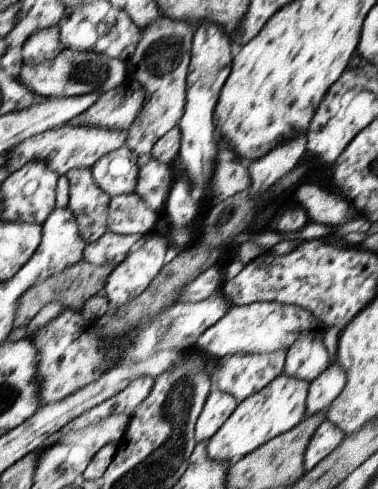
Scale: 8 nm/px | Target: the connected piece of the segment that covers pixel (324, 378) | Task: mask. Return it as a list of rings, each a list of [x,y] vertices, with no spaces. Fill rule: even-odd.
[[[337,362],[329,365],[316,379],[309,383],[305,417],[326,411],[340,395],[347,382],[344,368]]]

